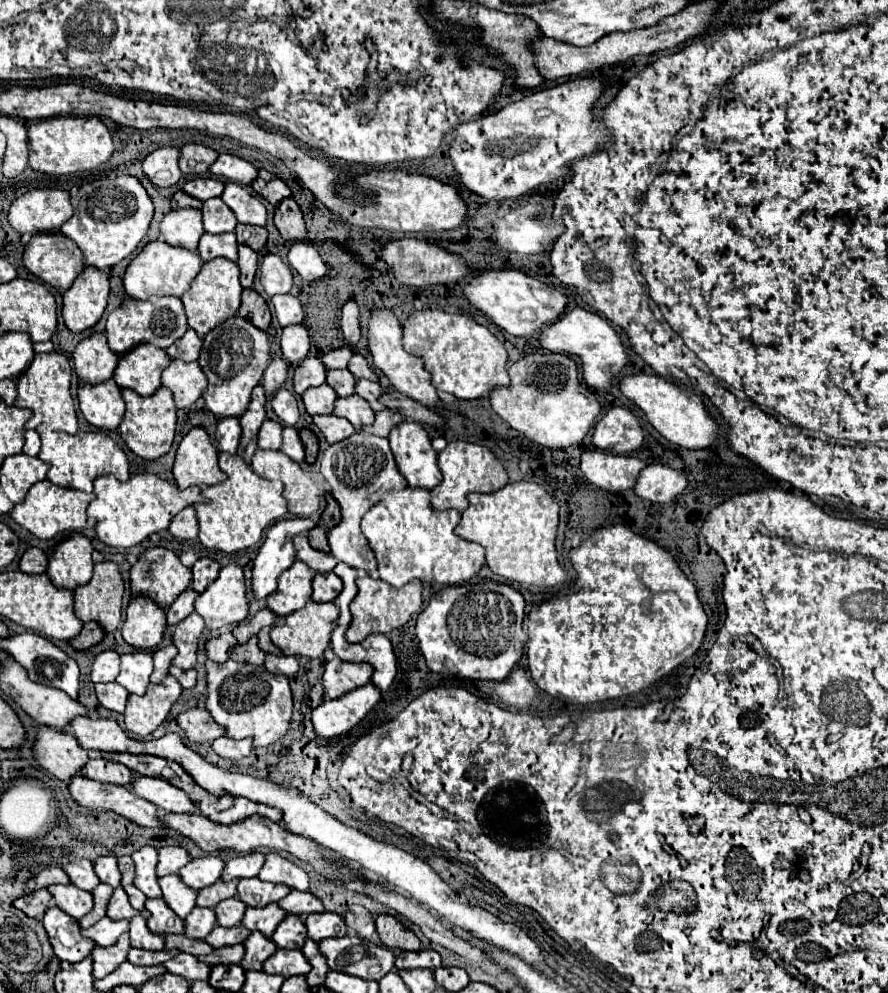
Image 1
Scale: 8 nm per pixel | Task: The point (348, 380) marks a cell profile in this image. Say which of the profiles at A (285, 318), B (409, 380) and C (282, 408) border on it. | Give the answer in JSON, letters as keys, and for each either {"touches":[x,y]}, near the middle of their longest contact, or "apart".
{"A":"apart","B":"apart","C":"apart"}

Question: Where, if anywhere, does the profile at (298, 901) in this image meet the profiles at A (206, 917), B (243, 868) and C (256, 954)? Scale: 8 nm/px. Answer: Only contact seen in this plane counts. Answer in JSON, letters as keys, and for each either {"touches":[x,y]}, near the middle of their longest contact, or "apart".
{"A":"apart","B":"apart","C":"apart"}

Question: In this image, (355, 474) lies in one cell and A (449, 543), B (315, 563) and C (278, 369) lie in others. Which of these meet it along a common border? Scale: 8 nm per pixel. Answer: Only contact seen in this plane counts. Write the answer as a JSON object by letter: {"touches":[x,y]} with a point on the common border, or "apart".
{"A":{"touches":[362,518]},"B":{"touches":[333,556]},"C":"apart"}

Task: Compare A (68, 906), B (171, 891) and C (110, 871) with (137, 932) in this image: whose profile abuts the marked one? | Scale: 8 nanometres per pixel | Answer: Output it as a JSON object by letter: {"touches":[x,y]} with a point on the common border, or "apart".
{"A":"apart","B":"apart","C":"apart"}

